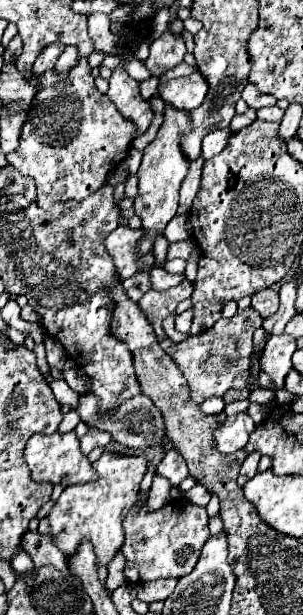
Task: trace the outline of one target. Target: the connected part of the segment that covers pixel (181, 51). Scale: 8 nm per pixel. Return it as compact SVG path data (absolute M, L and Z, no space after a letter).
M164 31L156 41L152 41L150 55L144 61L144 65L148 67L152 77L160 77L166 71L174 69L178 63L182 63L184 55L186 55L184 39L172 35L170 31Z

